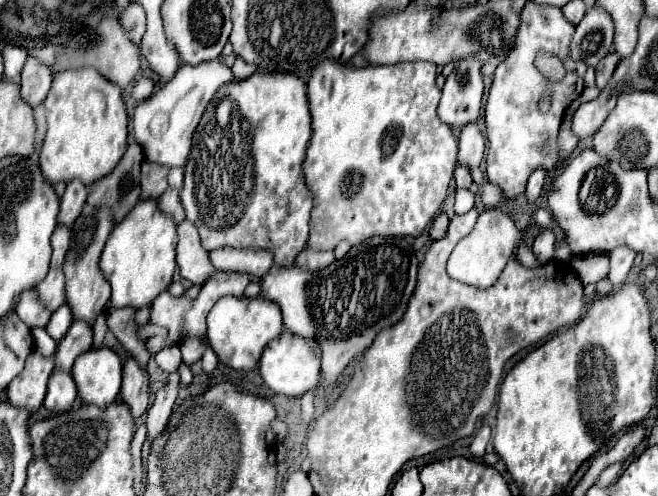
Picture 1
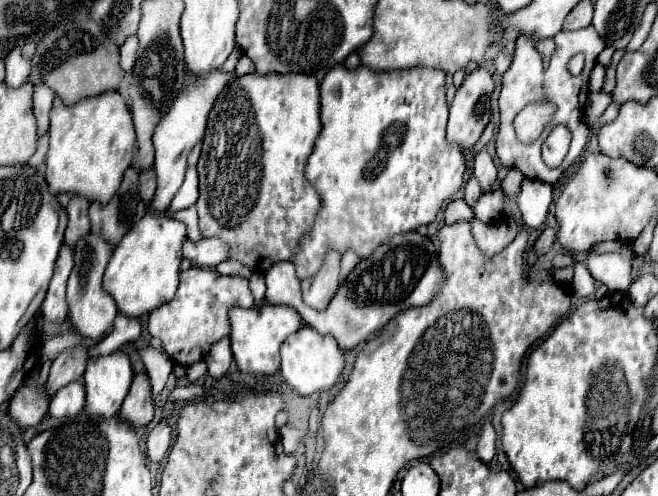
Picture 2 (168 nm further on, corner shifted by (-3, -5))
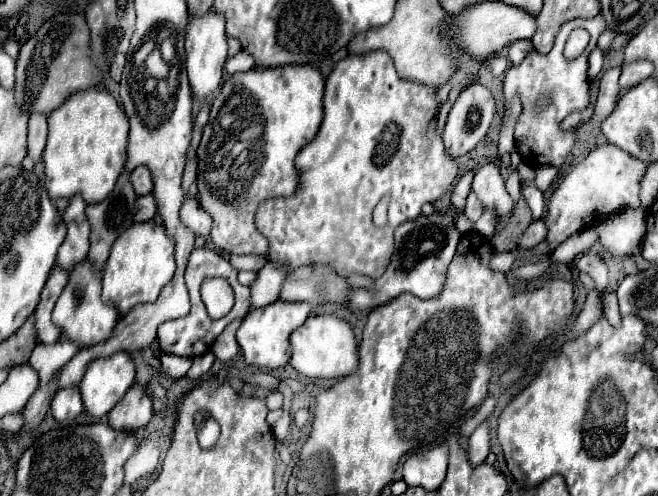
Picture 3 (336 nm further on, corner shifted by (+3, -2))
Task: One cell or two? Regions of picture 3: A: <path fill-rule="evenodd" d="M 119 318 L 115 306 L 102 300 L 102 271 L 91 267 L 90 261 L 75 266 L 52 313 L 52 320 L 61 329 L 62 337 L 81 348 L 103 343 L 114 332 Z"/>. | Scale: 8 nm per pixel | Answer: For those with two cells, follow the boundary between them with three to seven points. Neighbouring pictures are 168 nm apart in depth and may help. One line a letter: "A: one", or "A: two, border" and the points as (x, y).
A: one

